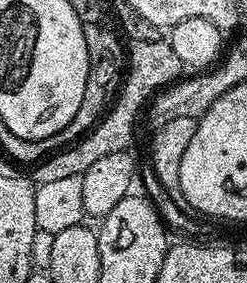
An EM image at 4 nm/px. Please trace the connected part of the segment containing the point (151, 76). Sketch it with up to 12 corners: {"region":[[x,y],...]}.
{"region":[[168,41],[128,44],[116,101],[32,169],[40,185],[129,151],[133,126],[179,57]]}

